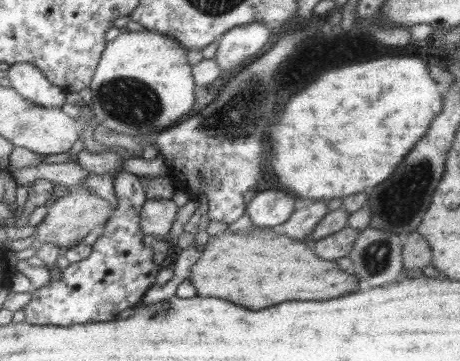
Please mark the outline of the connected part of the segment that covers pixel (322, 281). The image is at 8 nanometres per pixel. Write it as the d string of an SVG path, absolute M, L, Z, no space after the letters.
M254 224L245 231L227 229L221 235L211 237L200 252L201 257L191 266L188 276L197 296L219 297L247 309L267 309L283 301L327 301L365 287L353 272L339 268L337 262L318 257L304 241Z

